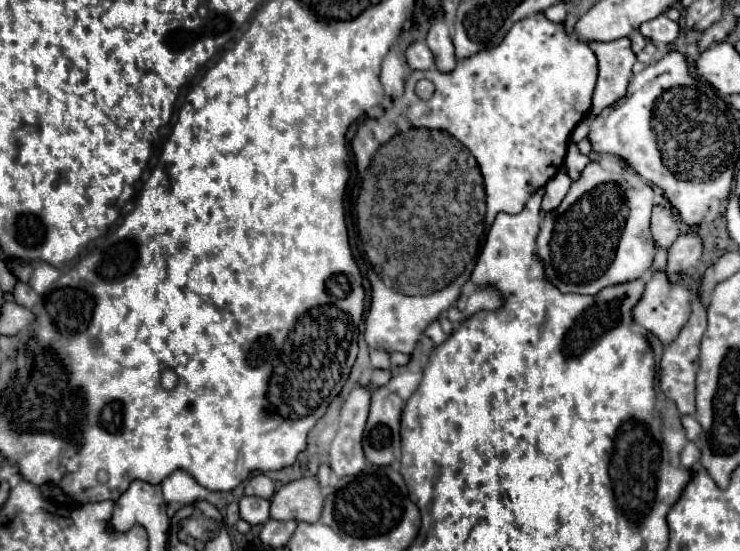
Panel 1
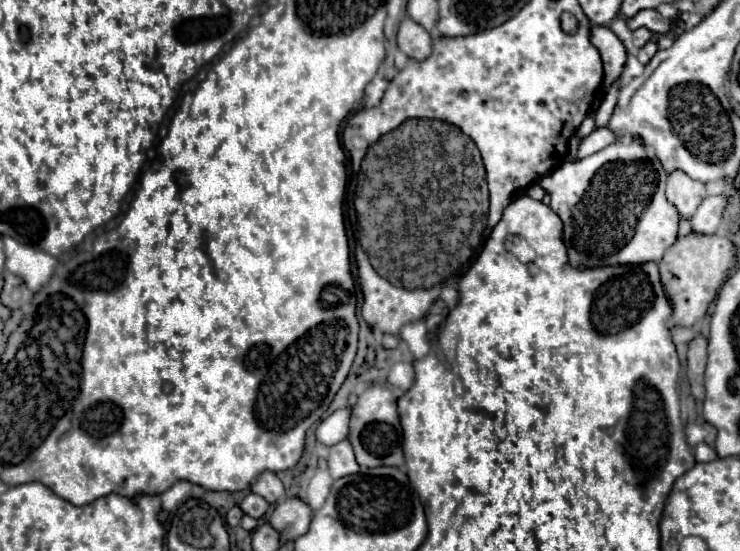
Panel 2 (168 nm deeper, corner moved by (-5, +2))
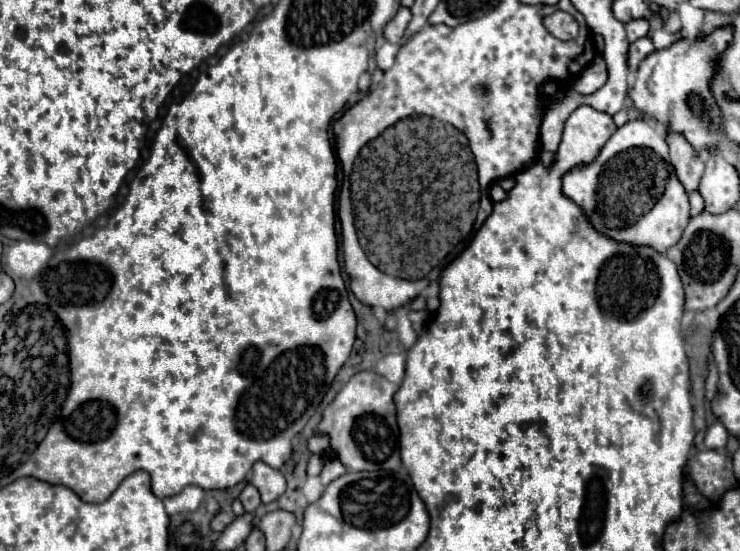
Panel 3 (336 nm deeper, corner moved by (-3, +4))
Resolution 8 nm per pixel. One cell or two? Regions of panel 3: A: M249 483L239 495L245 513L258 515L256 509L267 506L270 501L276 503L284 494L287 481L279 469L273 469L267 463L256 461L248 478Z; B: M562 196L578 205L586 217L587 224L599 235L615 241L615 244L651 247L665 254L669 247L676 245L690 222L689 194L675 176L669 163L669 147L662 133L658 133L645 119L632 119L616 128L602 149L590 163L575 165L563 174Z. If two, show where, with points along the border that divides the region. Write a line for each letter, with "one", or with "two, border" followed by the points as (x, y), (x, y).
A: two, border (248, 483), (257, 490), (264, 505)
B: one

